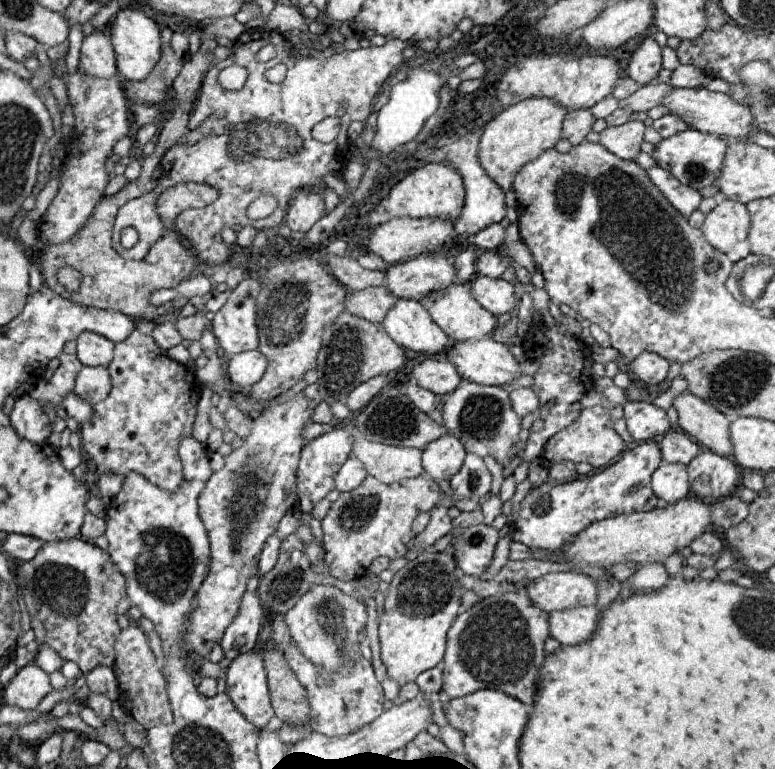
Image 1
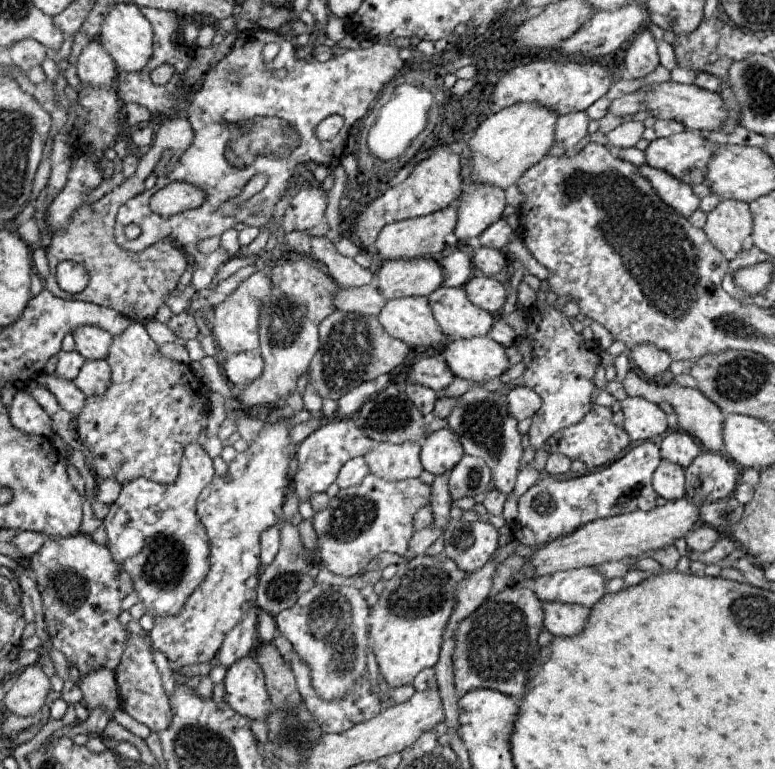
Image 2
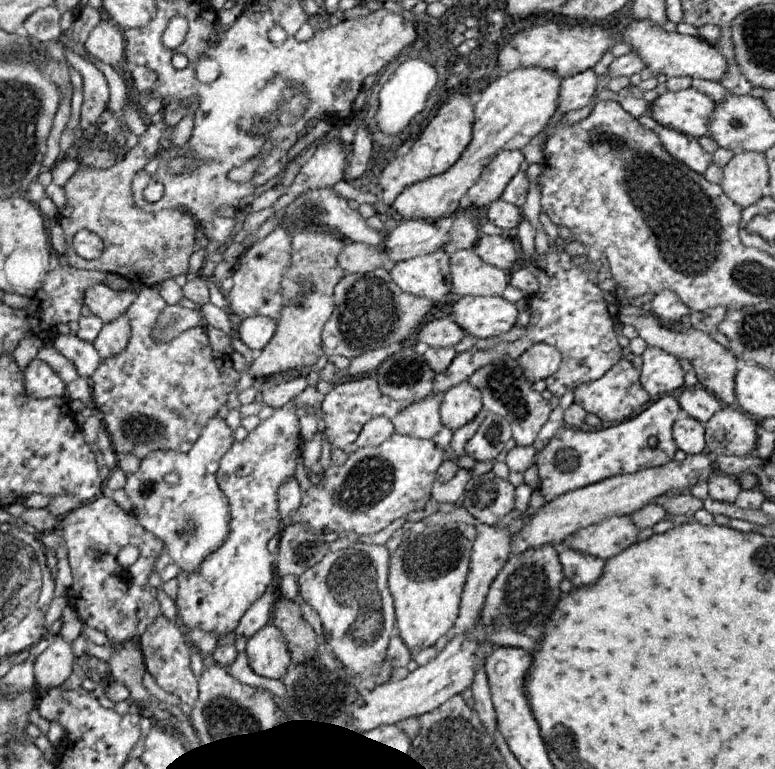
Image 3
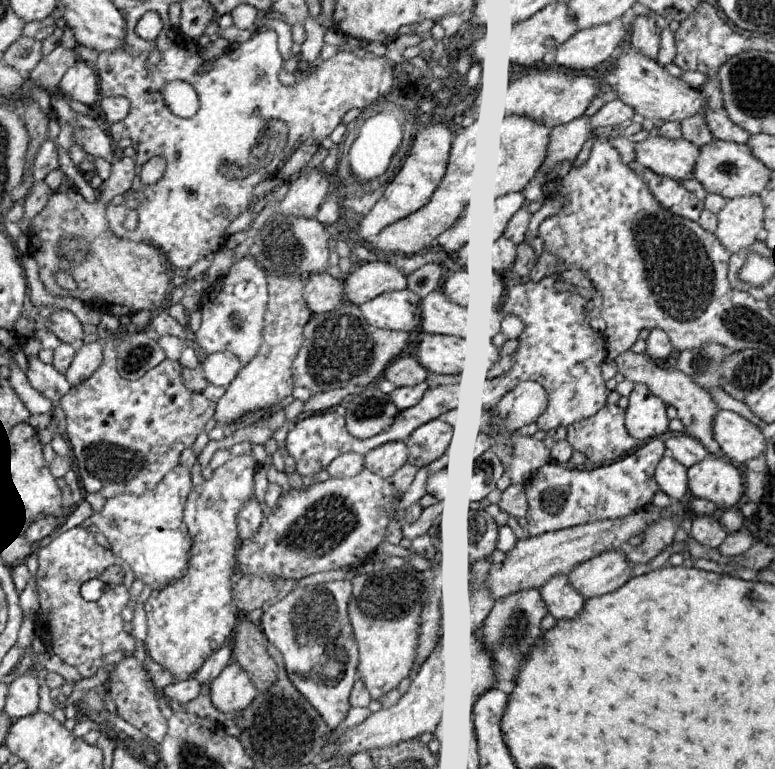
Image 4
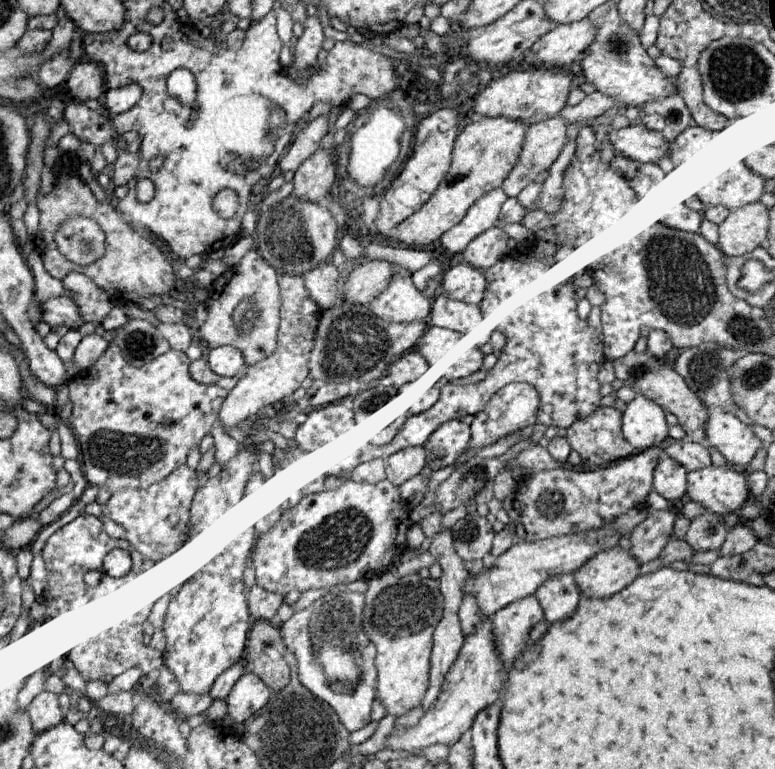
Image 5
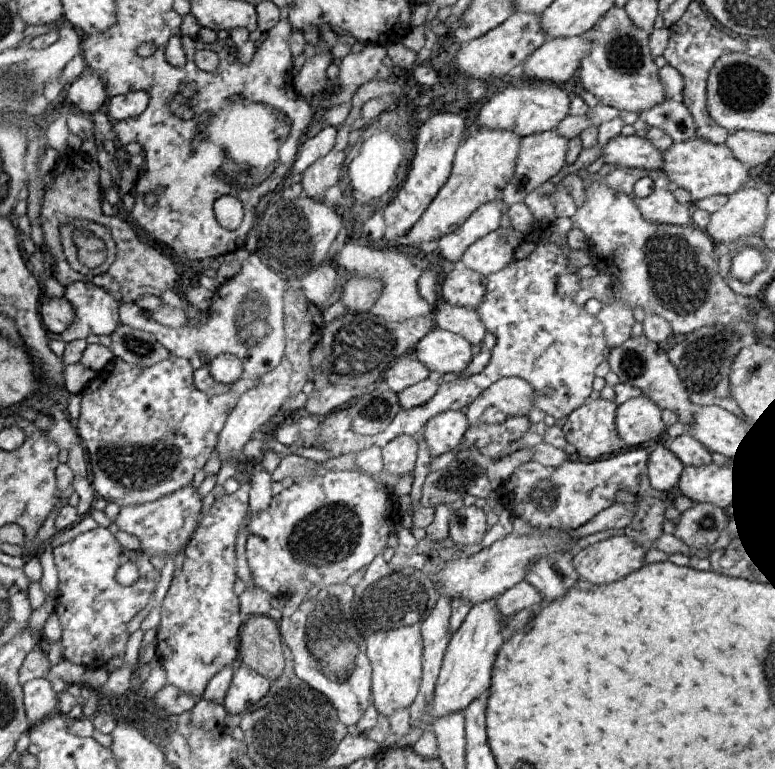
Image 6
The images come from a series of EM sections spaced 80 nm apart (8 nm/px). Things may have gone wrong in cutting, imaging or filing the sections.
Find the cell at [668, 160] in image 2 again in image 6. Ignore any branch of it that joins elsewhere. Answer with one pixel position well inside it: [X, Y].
[628, 152]

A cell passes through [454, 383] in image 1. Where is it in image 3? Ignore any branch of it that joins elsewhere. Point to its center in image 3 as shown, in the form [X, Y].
[442, 333]

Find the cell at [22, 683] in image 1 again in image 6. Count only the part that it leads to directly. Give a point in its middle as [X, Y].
[40, 698]

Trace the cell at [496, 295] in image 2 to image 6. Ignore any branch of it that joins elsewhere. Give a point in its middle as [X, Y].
[465, 288]

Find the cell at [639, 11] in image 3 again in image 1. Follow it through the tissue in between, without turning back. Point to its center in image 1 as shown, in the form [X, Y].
[645, 65]

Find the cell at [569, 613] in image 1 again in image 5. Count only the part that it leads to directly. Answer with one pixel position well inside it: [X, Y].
[560, 596]

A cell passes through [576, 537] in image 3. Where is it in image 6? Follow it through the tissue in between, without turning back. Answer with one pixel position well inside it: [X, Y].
[618, 556]

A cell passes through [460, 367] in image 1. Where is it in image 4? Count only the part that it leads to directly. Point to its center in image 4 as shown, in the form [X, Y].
[437, 354]

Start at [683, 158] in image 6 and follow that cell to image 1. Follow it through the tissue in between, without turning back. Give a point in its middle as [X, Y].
[750, 173]

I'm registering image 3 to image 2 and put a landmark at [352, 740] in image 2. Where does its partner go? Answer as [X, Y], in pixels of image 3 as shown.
[378, 702]

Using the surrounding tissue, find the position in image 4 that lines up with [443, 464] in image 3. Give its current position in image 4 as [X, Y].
[409, 504]

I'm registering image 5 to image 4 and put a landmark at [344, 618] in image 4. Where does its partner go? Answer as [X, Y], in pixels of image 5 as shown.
[363, 626]

